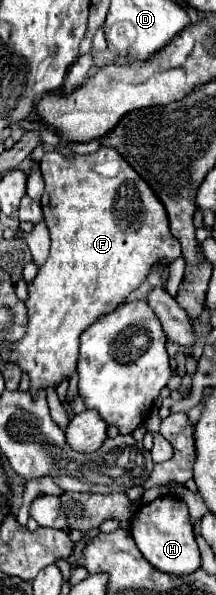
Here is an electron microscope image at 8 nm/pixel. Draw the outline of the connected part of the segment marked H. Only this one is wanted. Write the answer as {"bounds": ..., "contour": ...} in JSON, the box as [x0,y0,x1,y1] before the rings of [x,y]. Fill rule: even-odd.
{"bounds":[130,495,200,575],"contour":[[[164,495],[152,503],[144,503],[130,521],[130,535],[144,555],[144,559],[158,571],[172,575],[186,575],[200,567],[200,551],[194,539],[194,529],[190,523],[188,507],[182,499]]]}

